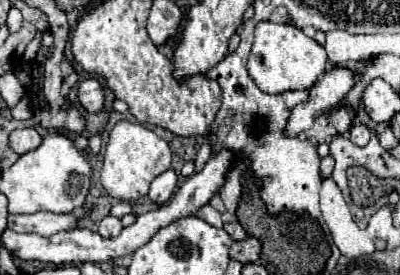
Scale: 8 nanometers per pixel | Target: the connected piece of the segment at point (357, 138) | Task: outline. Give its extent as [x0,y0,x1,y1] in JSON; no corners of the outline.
[348,123,372,147]

